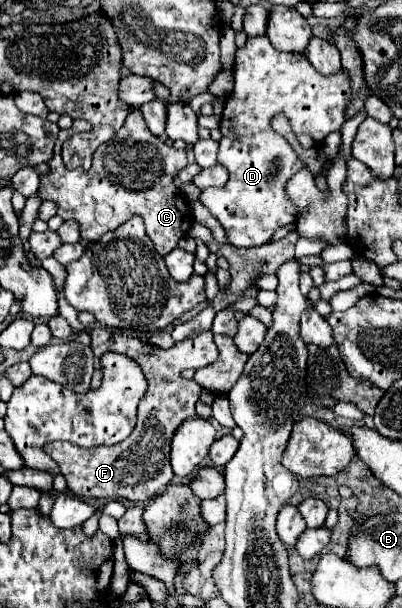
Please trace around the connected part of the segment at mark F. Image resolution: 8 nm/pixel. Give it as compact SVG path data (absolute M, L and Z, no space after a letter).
M93 328L91 332L91 348L94 354L94 373L90 388L99 388L102 381L101 356L105 352L125 354L135 358L147 378L147 392L143 394L137 408L137 426L129 438L115 446L99 446L99 448L77 448L69 442L49 442L43 450L59 464L61 474L67 480L69 492L79 498L105 498L105 500L129 500L129 502L145 502L151 496L161 494L173 480L173 470L169 464L169 448L171 438L185 418L193 418L195 402L201 396L201 386L193 380L183 380L179 374L185 368L203 368L213 364L219 358L219 350L213 342L213 332L205 330L185 340L177 342L173 348L163 350L151 346L147 342L139 342L137 338L129 338L121 332L111 332L107 328Z

